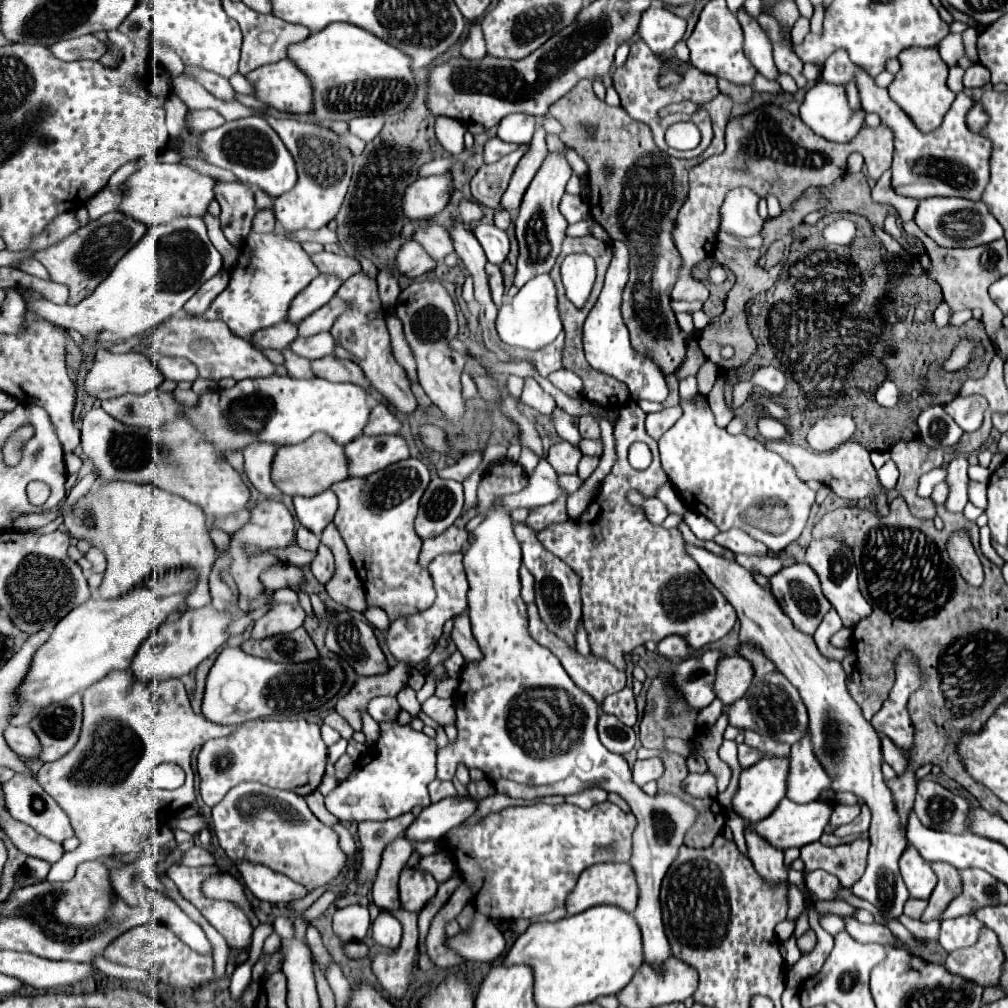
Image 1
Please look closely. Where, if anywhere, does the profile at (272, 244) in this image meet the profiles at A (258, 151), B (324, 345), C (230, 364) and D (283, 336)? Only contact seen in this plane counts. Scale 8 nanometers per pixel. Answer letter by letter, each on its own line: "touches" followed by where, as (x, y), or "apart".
A: apart
B: apart
C: touches (226, 325)
D: touches (267, 327)

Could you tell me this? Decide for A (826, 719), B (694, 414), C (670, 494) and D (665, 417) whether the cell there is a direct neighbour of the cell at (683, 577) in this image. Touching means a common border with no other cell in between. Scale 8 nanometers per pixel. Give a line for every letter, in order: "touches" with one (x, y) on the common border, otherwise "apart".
A: touches (710, 581)
B: touches (660, 461)
C: touches (660, 488)
D: touches (646, 430)

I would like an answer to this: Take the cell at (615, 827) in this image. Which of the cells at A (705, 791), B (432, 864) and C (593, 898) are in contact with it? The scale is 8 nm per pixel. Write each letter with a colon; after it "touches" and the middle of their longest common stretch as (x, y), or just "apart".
A: apart
B: touches (453, 857)
C: touches (589, 867)

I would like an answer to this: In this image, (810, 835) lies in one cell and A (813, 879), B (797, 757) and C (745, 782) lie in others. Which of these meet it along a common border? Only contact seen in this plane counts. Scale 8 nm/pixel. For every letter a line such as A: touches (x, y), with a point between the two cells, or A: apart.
A: apart
B: touches (799, 803)
C: touches (767, 815)

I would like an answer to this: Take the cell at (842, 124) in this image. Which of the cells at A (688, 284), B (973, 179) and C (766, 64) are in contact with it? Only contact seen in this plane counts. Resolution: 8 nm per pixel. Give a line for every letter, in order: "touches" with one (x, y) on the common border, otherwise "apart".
A: touches (825, 137)
B: touches (830, 82)
C: apart

